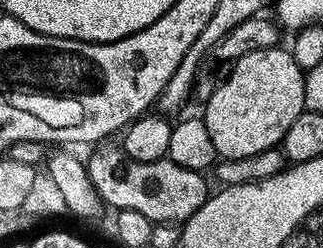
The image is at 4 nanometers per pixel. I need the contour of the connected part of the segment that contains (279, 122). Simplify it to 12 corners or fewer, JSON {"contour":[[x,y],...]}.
{"contour":[[286,48],[249,51],[201,116],[223,159],[276,148],[305,108]]}

